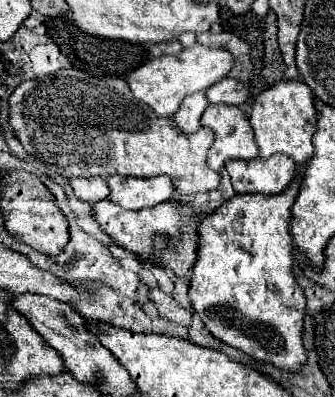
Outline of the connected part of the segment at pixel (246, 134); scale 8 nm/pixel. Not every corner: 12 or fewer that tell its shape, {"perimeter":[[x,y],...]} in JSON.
{"perimeter":[[207,105],[201,125],[215,141],[207,165],[253,159],[259,149],[247,115],[235,105]]}

